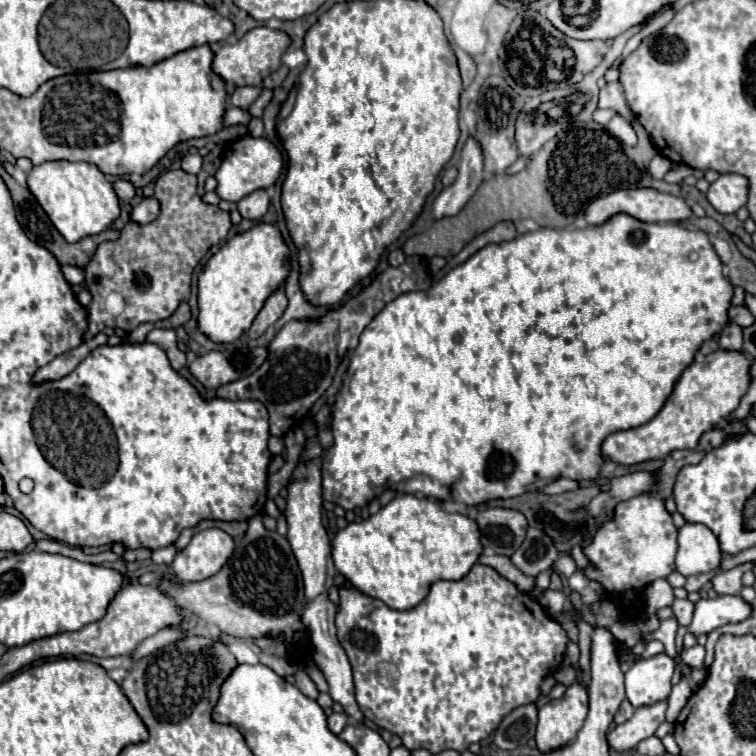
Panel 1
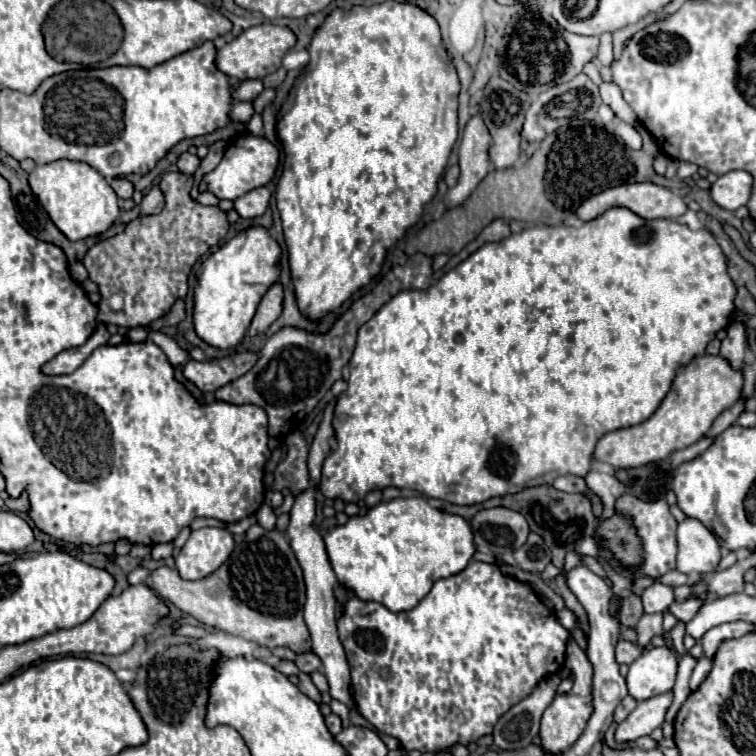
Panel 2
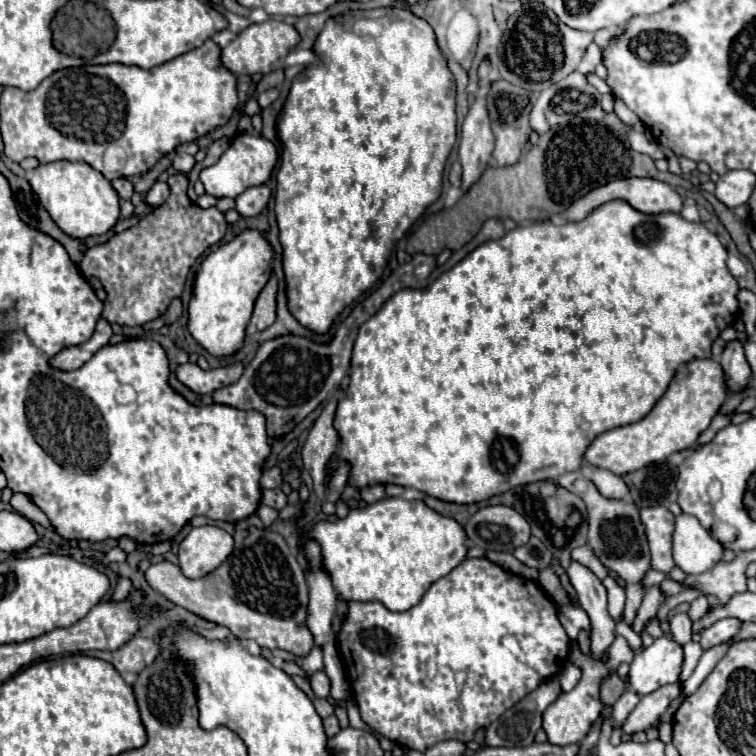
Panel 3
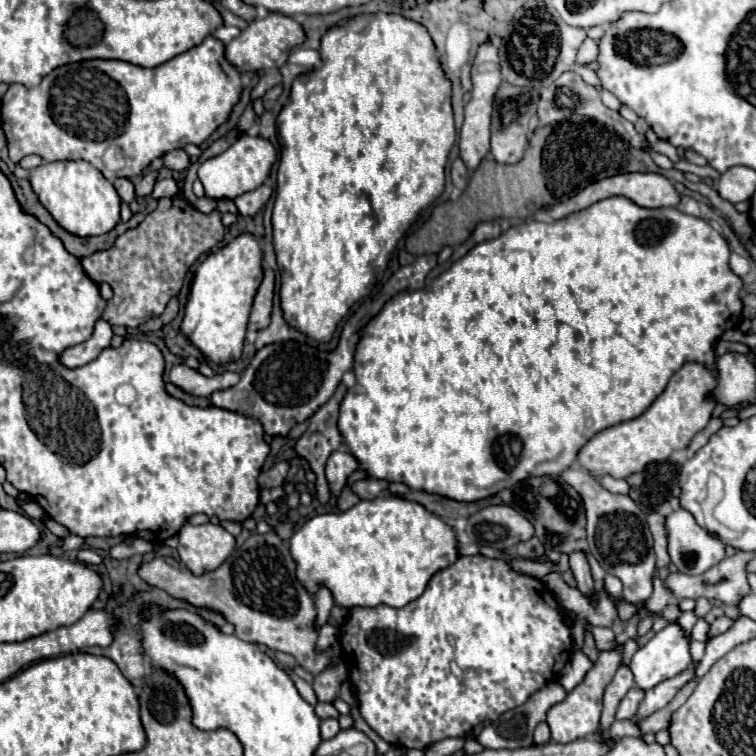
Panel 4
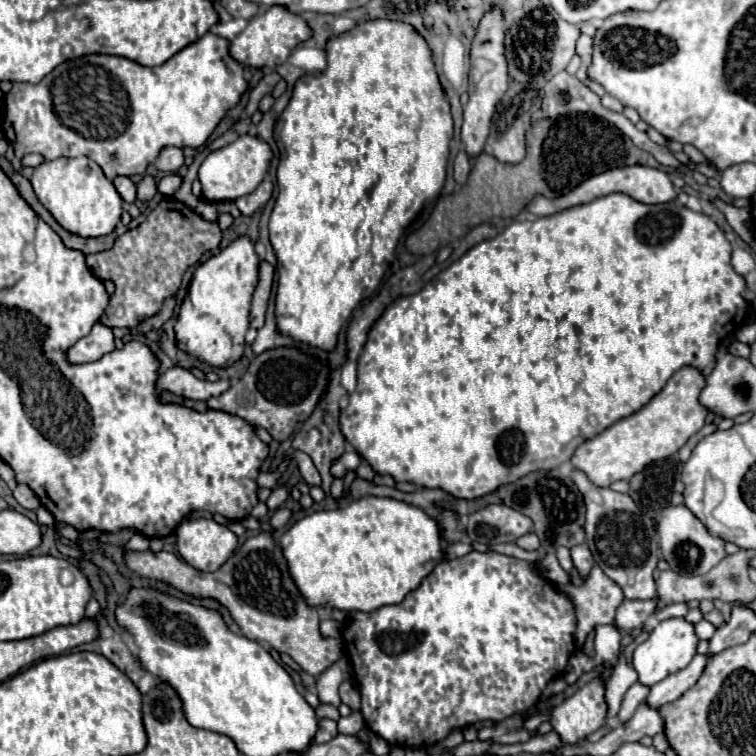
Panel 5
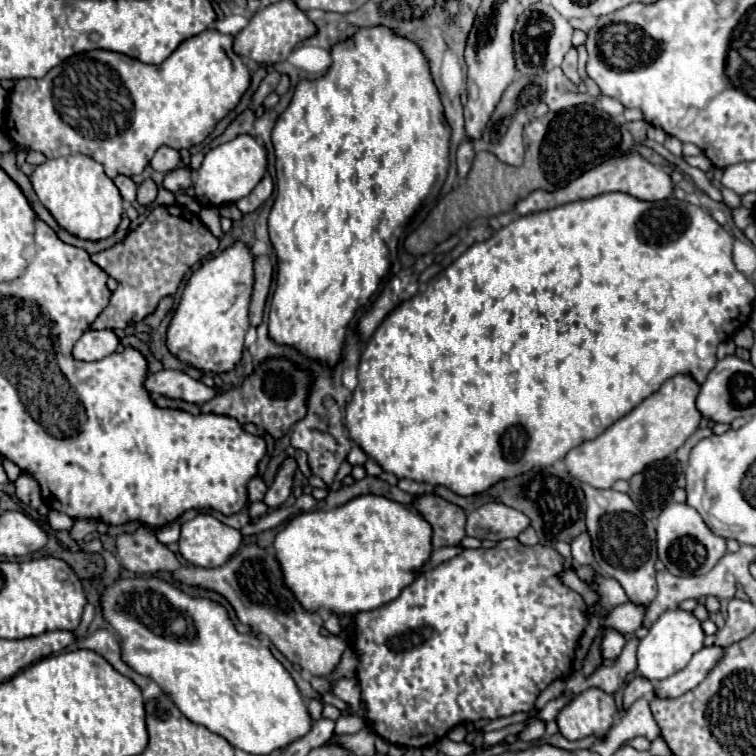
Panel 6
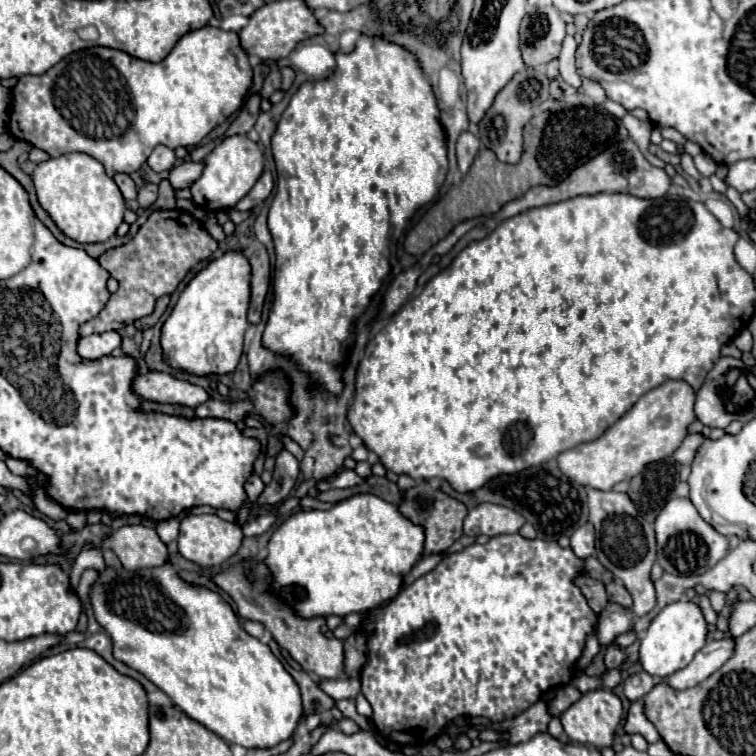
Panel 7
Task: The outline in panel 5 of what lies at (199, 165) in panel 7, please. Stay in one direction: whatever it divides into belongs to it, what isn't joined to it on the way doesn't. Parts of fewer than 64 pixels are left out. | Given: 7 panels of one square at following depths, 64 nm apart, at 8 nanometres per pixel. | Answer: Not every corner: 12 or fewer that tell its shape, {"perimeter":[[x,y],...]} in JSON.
{"perimeter":[[168,174],[158,182],[158,192],[172,196],[182,176]]}

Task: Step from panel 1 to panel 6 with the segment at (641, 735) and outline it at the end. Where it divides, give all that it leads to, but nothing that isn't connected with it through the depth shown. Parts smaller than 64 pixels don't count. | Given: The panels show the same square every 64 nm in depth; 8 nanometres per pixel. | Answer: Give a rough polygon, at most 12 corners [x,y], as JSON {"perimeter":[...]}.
{"perimeter":[[704,646],[686,668],[660,680],[656,694],[676,698],[696,688],[722,660]]}

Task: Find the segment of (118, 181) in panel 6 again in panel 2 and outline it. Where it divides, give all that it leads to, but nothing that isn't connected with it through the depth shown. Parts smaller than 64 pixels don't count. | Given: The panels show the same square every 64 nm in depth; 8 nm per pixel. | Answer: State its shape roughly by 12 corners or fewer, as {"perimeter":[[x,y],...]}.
{"perimeter":[[126,178],[112,182],[120,198],[132,198],[132,184]]}

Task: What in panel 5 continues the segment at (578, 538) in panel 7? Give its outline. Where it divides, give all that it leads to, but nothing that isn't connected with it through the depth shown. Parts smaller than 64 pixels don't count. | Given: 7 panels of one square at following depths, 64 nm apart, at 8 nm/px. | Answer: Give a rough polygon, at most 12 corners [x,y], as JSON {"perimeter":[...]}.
{"perimeter":[[586,542],[572,548],[574,566],[586,578],[594,566]]}

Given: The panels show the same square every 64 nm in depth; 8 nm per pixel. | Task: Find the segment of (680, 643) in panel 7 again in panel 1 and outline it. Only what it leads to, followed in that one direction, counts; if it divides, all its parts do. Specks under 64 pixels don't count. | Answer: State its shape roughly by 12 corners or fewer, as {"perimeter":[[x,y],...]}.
{"perimeter":[[640,658],[626,672],[634,708],[666,700],[676,662]]}

